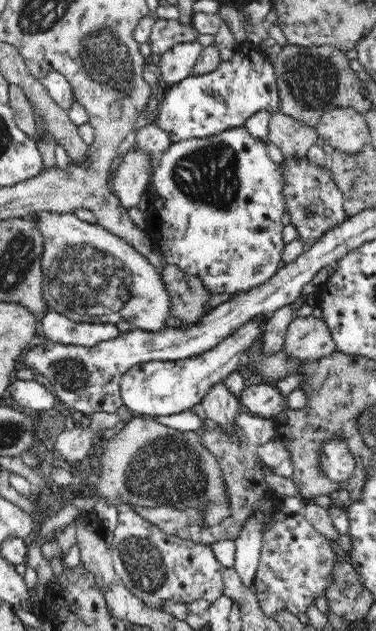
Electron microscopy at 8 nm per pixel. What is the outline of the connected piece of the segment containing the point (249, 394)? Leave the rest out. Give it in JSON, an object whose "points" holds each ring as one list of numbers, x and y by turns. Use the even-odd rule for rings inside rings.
{"points":[[257,385,245,387,239,396,244,411,253,416,273,419,287,409,286,398,277,391,275,385]]}

